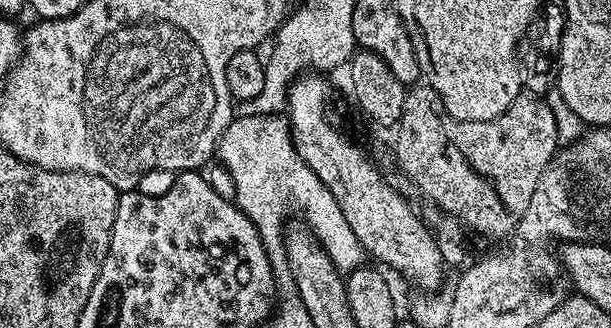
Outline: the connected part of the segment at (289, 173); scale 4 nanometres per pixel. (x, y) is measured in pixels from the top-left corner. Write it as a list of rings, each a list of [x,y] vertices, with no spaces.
[[[262,114],[261,116],[232,117],[230,124],[223,130],[219,137],[217,158],[223,161],[225,169],[231,173],[231,182],[235,185],[233,201],[240,210],[253,220],[257,232],[263,241],[263,247],[267,249],[267,255],[271,261],[275,276],[280,287],[292,285],[291,276],[287,269],[287,257],[283,247],[283,227],[288,221],[291,206],[300,206],[303,209],[302,221],[317,236],[317,240],[325,248],[325,252],[333,260],[333,264],[340,272],[350,272],[359,269],[365,262],[365,251],[361,240],[357,240],[357,232],[349,228],[349,220],[345,220],[345,212],[337,204],[333,192],[321,184],[317,172],[309,168],[309,164],[300,156],[295,147],[295,140],[291,137],[291,123],[286,117],[278,114]]]

